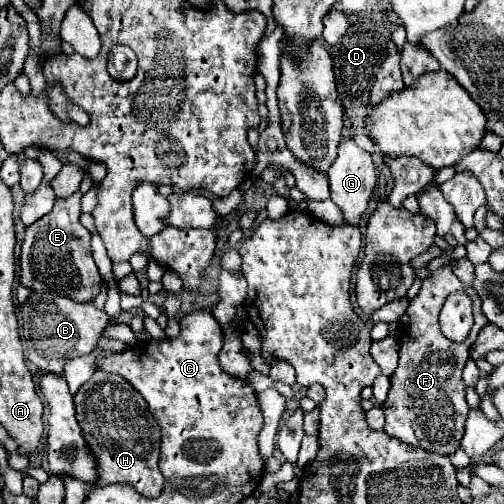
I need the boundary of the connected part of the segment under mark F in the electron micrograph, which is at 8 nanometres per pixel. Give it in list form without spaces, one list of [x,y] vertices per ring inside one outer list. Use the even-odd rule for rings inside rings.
[[[447,266],[435,268],[425,280],[419,294],[411,300],[407,312],[401,317],[398,333],[403,338],[399,350],[399,366],[391,376],[391,390],[383,404],[383,412],[387,416],[385,432],[393,438],[399,438],[405,444],[413,444],[417,448],[451,456],[463,438],[465,418],[469,414],[469,406],[465,402],[465,384],[461,372],[465,362],[469,360],[469,348],[473,346],[477,334],[487,326],[485,316],[481,314],[481,302],[477,302],[477,294],[467,284],[461,284],[459,278]],[[463,290],[473,300],[473,318],[475,324],[461,344],[451,342],[449,348],[443,348],[443,334],[439,330],[439,312],[451,292]]]

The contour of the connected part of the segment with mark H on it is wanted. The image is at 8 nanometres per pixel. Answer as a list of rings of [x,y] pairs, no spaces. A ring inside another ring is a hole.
[[[95,370],[91,380],[85,382],[75,396],[75,418],[83,430],[83,438],[97,462],[97,482],[87,486],[85,496],[95,486],[125,482],[135,486],[143,496],[155,498],[163,488],[163,474],[157,466],[161,428],[149,412],[143,396],[121,376]]]

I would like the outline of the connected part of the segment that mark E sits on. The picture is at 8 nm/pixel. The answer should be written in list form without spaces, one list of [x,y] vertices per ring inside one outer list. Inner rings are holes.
[[[79,191],[69,198],[57,198],[53,210],[25,230],[19,256],[23,286],[37,292],[53,290],[75,302],[91,302],[97,296],[97,290],[101,290],[101,274],[91,256],[91,234],[79,222],[81,198]]]

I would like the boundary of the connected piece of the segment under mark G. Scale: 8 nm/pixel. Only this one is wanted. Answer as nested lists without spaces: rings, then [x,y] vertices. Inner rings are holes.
[[[353,140],[341,142],[337,158],[327,172],[327,178],[329,178],[329,188],[331,188],[331,200],[339,206],[345,224],[359,226],[359,218],[367,210],[367,202],[375,188],[375,166],[373,166],[371,154],[361,150]]]

